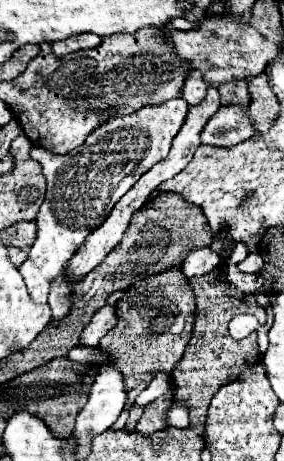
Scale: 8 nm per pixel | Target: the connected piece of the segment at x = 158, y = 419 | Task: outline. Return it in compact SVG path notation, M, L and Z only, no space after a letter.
M166 396L166 398L158 398L154 402L150 402L146 408L144 408L144 414L140 418L140 422L136 424L136 432L140 434L154 434L158 430L162 430L166 424L164 424L164 412L168 410L168 404L172 402L172 396Z

